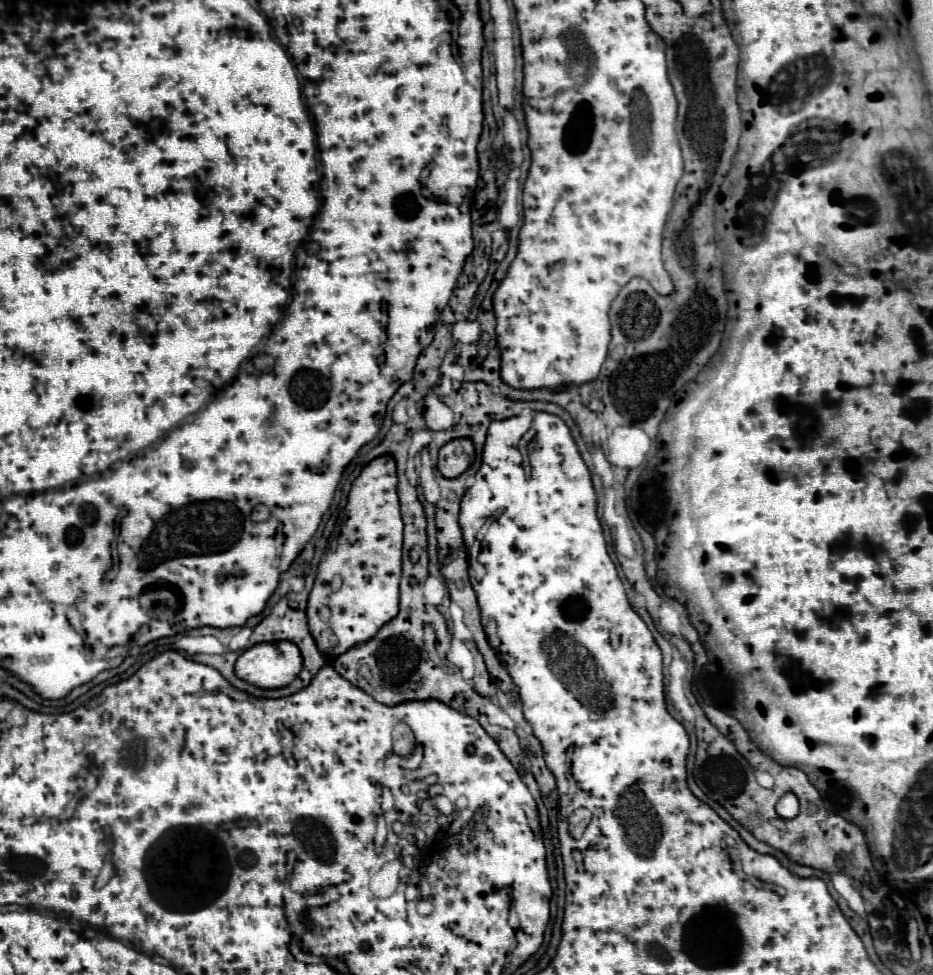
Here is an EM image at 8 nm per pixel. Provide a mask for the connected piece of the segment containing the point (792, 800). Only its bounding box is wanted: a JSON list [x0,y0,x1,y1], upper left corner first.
[777,793,799,819]

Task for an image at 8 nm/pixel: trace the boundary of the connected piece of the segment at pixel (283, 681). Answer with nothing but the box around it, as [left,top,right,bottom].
[235,643,303,689]

